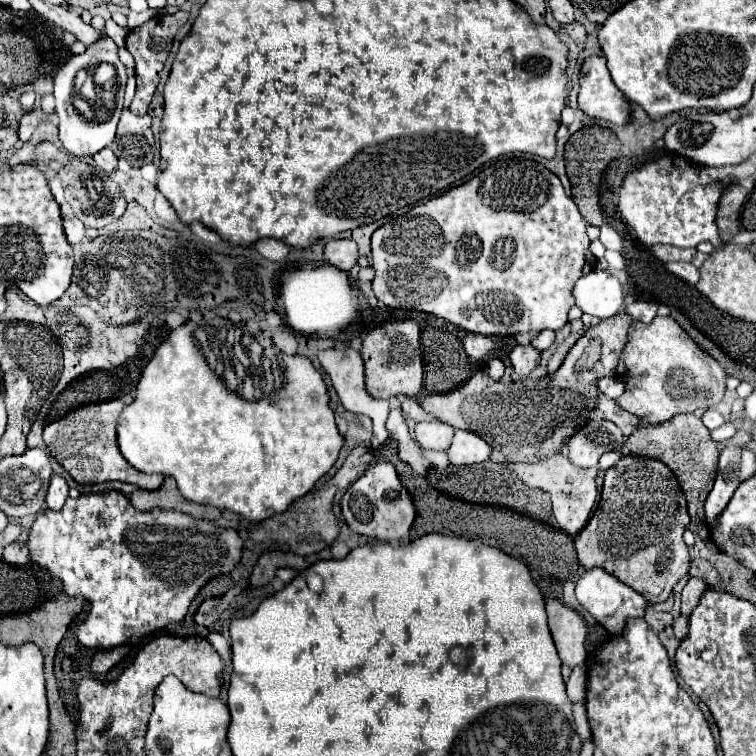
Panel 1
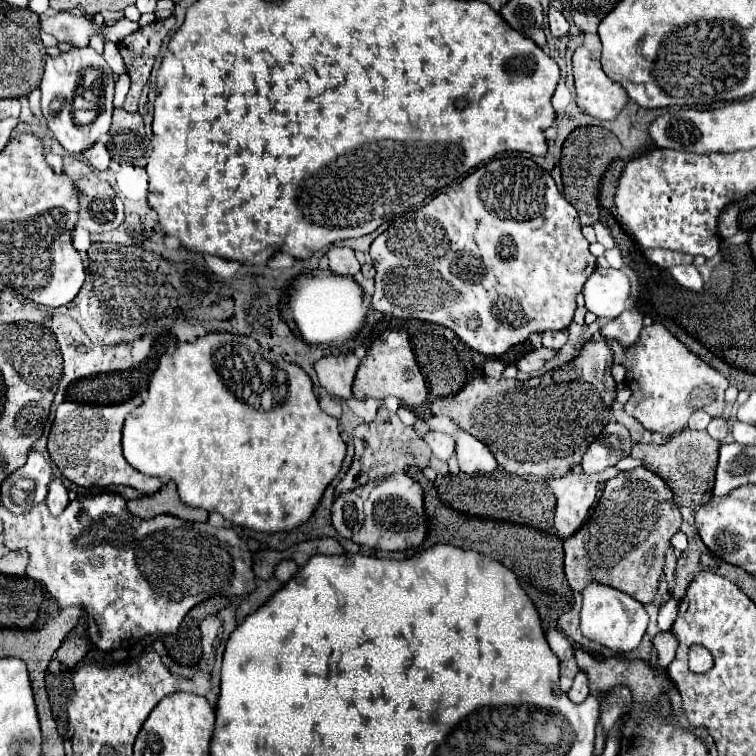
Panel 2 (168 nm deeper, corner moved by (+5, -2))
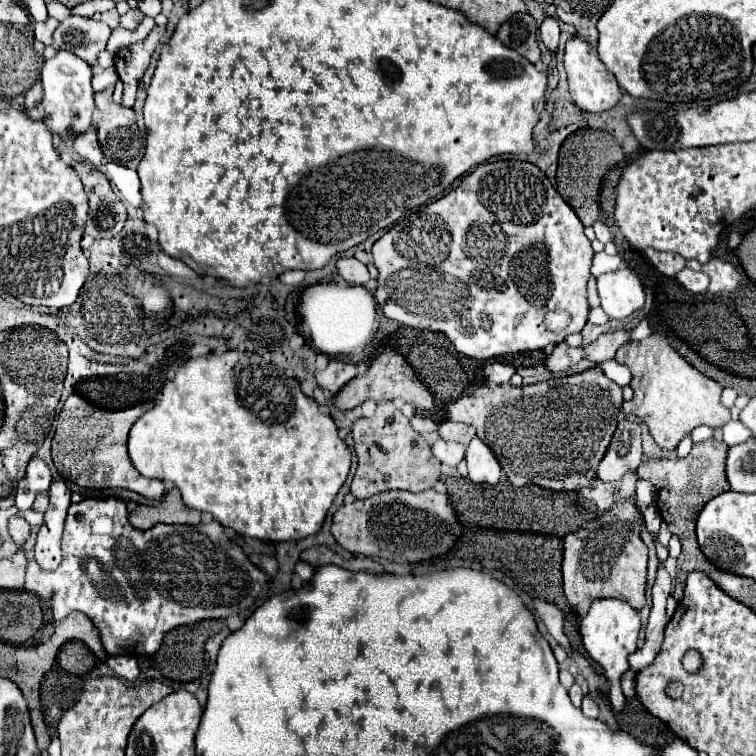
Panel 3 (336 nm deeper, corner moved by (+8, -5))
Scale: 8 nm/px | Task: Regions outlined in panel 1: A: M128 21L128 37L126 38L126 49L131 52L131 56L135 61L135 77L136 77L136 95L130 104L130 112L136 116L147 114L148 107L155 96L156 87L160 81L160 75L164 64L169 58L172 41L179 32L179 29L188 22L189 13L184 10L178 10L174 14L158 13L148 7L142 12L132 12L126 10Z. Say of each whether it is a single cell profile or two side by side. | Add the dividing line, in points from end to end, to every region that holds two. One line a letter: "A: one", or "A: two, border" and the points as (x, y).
A: two, border (159, 13), (138, 27), (129, 30)

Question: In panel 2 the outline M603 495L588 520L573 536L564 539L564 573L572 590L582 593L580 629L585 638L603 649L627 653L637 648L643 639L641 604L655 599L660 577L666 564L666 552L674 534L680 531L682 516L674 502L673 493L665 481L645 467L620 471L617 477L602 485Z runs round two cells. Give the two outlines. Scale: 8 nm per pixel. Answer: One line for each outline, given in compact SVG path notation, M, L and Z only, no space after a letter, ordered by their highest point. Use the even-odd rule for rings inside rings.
M645 467L620 471L617 477L602 485L603 495L588 520L573 536L564 539L564 573L572 590L582 593L587 585L598 582L635 597L640 604L655 599L660 577L666 564L666 552L674 534L680 531L682 516L674 502L673 493L665 481Z
M598 582L587 585L582 595L580 629L585 638L616 653L631 652L639 646L646 633L641 628L641 604L635 597Z

